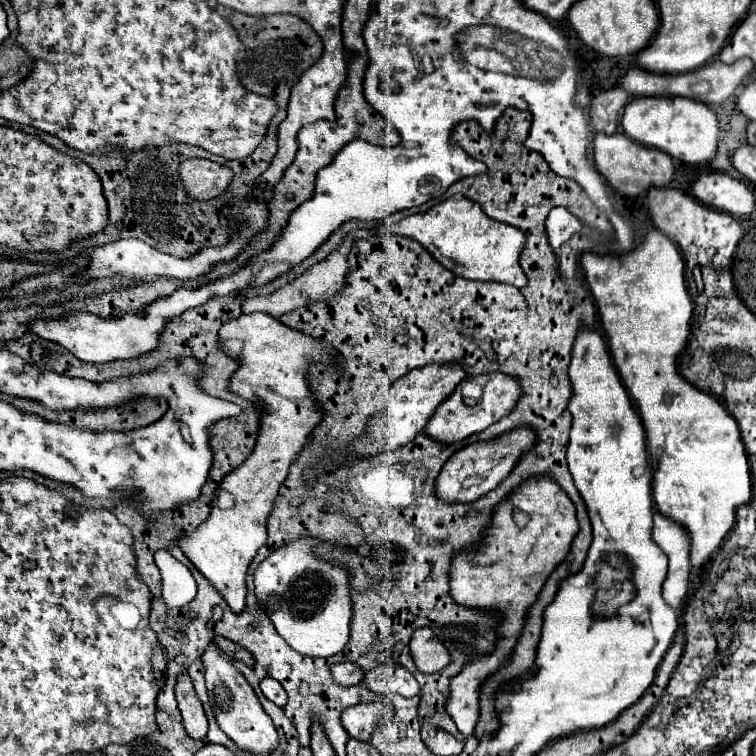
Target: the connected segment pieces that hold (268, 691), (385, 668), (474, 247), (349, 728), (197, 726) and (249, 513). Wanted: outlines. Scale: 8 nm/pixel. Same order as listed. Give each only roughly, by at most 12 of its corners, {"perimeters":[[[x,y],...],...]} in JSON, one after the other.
{"perimeters":[[[273,677],[261,681],[261,691],[269,701],[283,707],[287,693]],[[389,661],[365,673],[375,693],[419,695],[417,681]],[[461,193],[391,229],[467,279],[527,285],[525,231]],[[373,701],[345,709],[341,723],[351,737],[369,741],[393,703]],[[187,673],[177,677],[175,697],[187,733],[205,739],[207,717]],[[239,315],[219,347],[229,391],[259,405],[231,509],[181,551],[235,613],[291,463],[321,423],[309,367],[335,351],[273,315]]]}

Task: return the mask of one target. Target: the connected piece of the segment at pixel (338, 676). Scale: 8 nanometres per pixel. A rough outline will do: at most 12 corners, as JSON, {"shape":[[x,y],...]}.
{"shape":[[351,661],[331,665],[333,679],[343,687],[357,685],[363,669]]}

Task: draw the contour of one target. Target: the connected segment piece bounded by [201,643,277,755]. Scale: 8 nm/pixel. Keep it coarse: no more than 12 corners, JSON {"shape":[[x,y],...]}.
{"shape":[[209,643],[201,661],[219,727],[251,753],[277,731],[231,657]]}

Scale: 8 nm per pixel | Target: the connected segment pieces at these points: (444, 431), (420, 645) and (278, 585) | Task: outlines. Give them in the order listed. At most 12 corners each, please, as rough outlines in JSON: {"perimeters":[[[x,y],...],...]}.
{"perimeters":[[[485,373],[481,399],[461,385],[437,407],[425,433],[457,443],[505,417],[521,397],[517,377]],[[431,627],[413,633],[411,655],[423,673],[437,673],[451,655]],[[319,539],[275,549],[255,595],[301,655],[331,657],[351,631],[349,571]]]}

